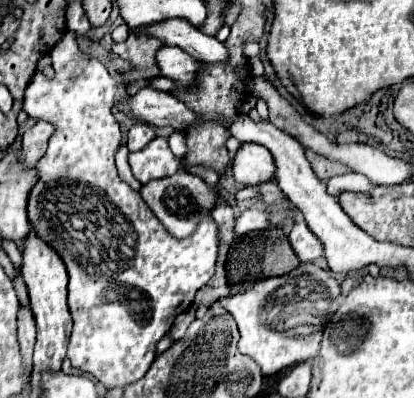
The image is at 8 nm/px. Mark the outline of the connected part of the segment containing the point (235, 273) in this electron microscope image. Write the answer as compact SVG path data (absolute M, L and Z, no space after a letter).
M275 227L275 229L263 229L237 237L231 245L225 269L227 269L229 283L243 283L243 281L259 281L263 277L279 277L293 271L297 265L299 259L293 255L287 235L283 233L283 229Z

